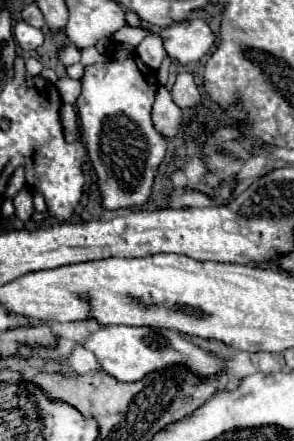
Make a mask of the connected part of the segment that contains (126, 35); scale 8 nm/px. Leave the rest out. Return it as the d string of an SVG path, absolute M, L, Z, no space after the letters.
M125 25L112 35L112 39L117 43L128 43L133 47L137 47L147 34L149 34L147 30Z

